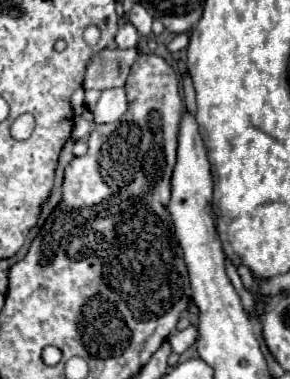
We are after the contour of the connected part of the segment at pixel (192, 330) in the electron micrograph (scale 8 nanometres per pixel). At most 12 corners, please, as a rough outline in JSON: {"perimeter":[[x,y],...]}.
{"perimeter":[[197,326],[173,332],[167,342],[181,354],[199,340]]}

